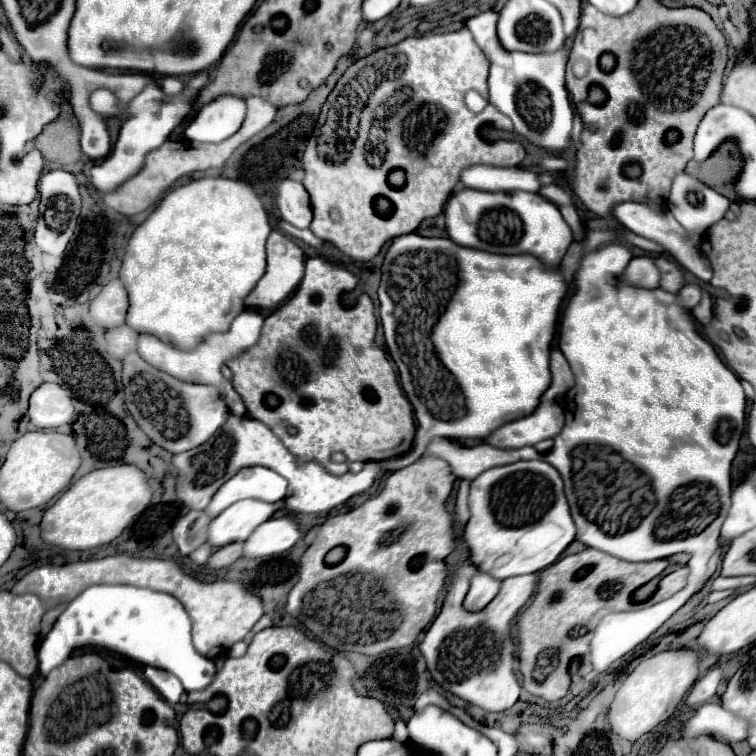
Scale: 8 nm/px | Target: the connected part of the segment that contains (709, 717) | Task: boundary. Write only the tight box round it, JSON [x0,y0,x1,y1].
[682,703,748,743]

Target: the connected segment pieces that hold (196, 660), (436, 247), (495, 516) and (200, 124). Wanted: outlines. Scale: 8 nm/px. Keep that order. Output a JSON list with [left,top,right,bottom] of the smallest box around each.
[[38,585,216,691],[378,233,568,439],[464,461,576,579],[184,95,246,143]]

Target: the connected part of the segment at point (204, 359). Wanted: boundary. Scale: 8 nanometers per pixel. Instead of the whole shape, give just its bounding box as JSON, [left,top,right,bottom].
[138,311,266,415]

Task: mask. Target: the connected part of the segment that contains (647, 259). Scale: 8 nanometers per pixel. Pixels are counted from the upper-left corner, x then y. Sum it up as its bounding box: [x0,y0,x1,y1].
[622,255,660,289]

